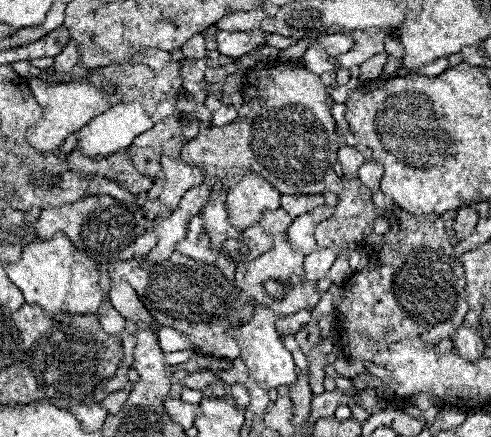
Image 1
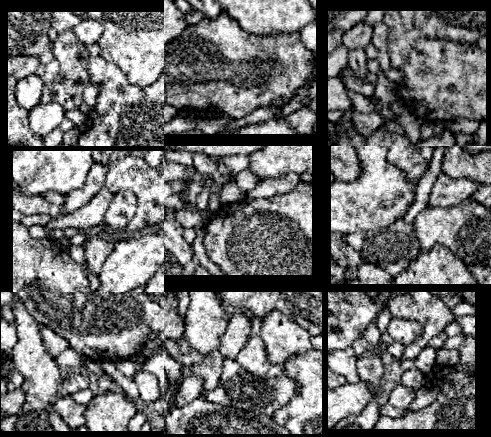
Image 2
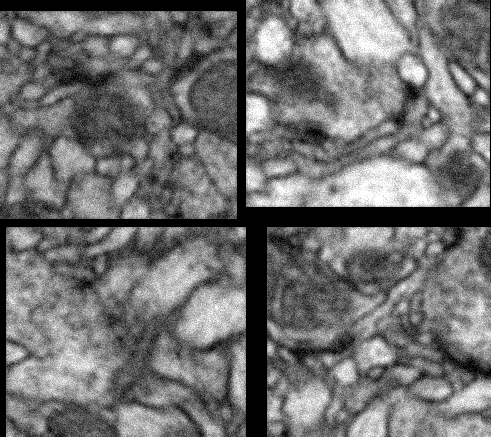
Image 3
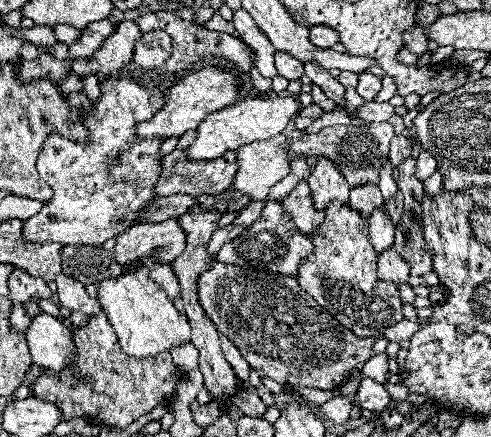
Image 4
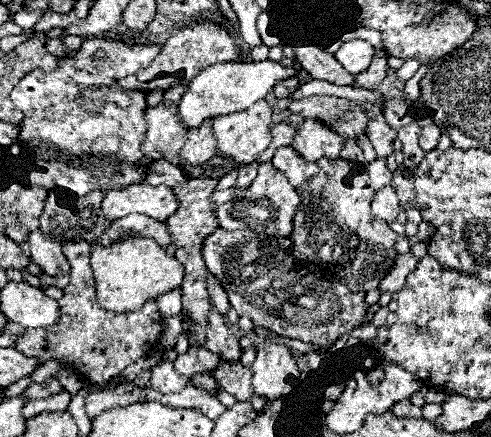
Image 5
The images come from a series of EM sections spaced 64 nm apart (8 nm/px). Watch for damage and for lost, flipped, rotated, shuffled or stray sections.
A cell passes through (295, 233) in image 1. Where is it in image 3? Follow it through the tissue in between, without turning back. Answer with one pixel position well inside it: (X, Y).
(125, 188)

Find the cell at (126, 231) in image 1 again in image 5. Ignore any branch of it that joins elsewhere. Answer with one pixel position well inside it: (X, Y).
(155, 201)

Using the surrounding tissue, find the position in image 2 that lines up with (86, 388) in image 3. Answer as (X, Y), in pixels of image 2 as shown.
(393, 207)

